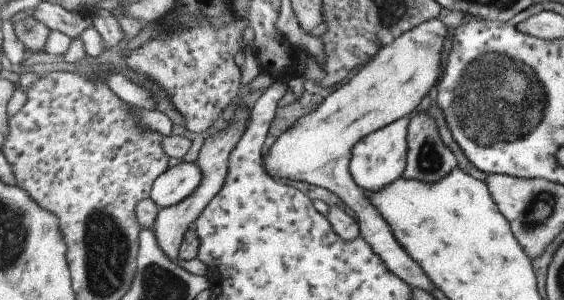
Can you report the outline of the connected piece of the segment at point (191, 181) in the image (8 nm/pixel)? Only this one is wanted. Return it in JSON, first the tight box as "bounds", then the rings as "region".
{"bounds":[149,161,204,209],"region":[[[182,161],[154,180],[149,199],[154,200],[161,209],[180,204],[197,192],[204,184],[204,178],[204,171],[196,162]]]}

